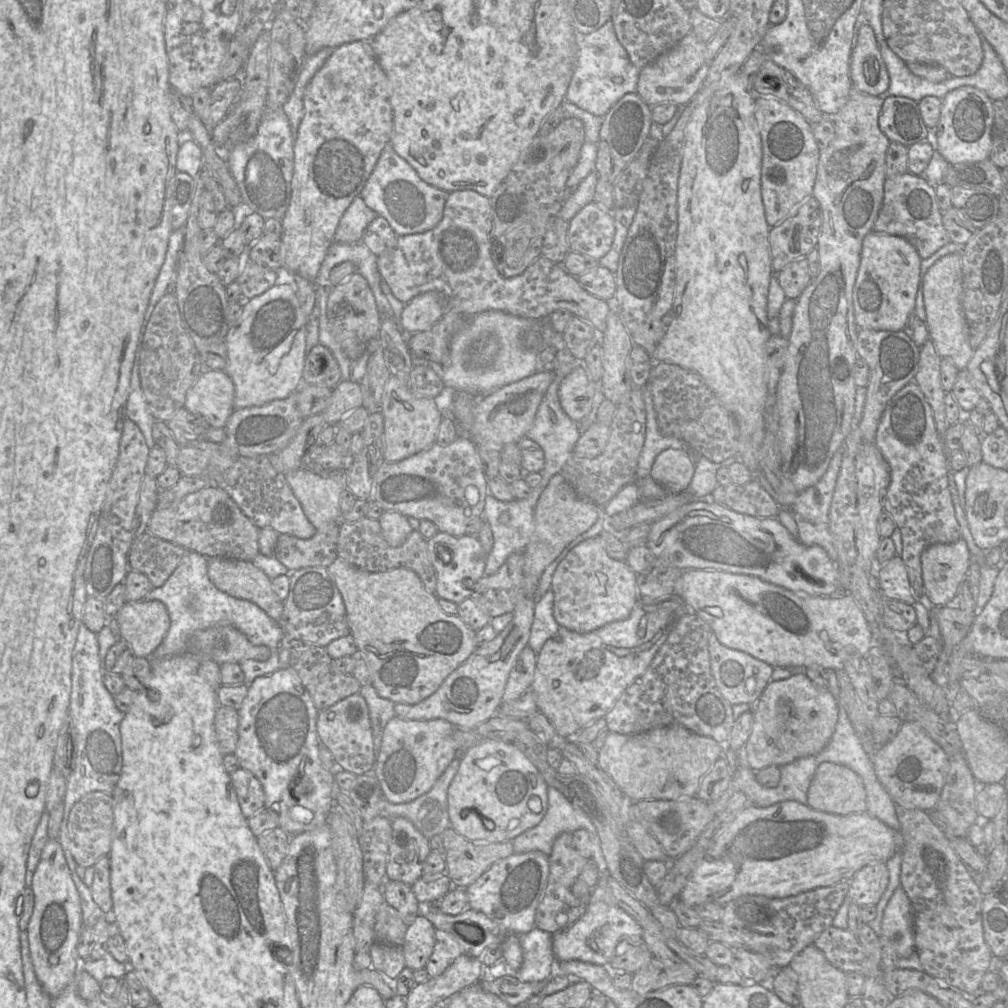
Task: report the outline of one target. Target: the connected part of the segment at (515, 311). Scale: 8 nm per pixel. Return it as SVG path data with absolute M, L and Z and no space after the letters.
M474 190L449 192L440 222L423 233L397 236L395 246L377 256L378 271L393 295L405 305L419 294L435 291L444 298L446 311L456 311L464 316L498 310L524 318L542 318L558 309L566 309L588 322L599 335L603 334L607 316L613 309L612 302L587 292L577 277L569 274L561 263L552 262L543 255L534 260L522 274L511 278L502 277L491 258L491 230L492 209L489 198Z

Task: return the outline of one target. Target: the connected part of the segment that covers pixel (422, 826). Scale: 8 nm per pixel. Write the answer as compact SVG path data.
M460 757L455 758L427 793L408 803L392 804L382 799L378 803L379 815L390 819L404 817L429 840L442 834L450 826L447 795L460 761Z

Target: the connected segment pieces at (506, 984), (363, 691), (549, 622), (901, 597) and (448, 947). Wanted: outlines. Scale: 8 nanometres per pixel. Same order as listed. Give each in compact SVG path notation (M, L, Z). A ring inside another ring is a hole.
M502 976L493 981L480 979L478 982L483 990L495 994L511 1007L526 1003L534 995L539 994L548 980L541 982L522 982L514 976Z
M362 686L359 693L365 699L368 706L374 753L377 759L382 744L384 729L387 723L395 716L395 703L379 696L373 686Z
M547 590L545 595L536 600L534 620L528 645L538 655L547 640L553 638L559 629L553 614L554 593Z
M895 555L881 566L877 581L879 591L885 598L912 605L917 601L909 582L906 566L900 556Z
M436 929L434 950L425 966L430 978L442 974L463 953L460 944L453 935Z

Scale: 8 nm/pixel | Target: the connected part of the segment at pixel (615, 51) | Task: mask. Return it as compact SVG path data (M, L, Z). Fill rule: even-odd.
M609 19L596 31L577 35L575 69L565 98L560 105L564 118L577 118L584 124L585 141L598 144L603 116L624 95L637 92L640 70L632 64L624 47L619 42L613 22Z

